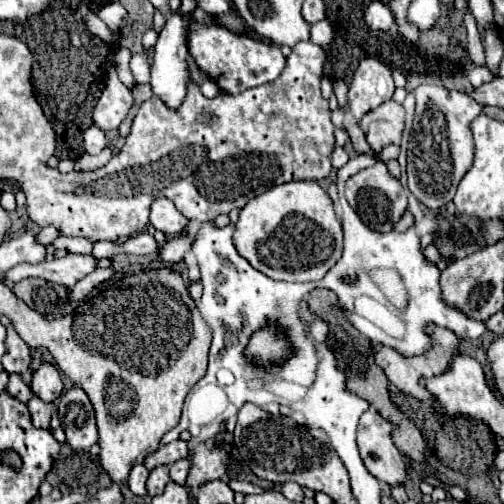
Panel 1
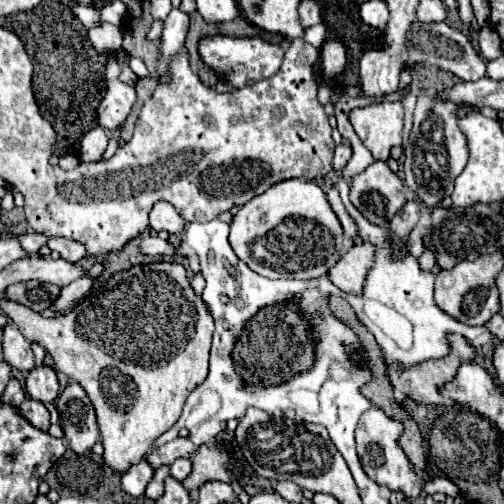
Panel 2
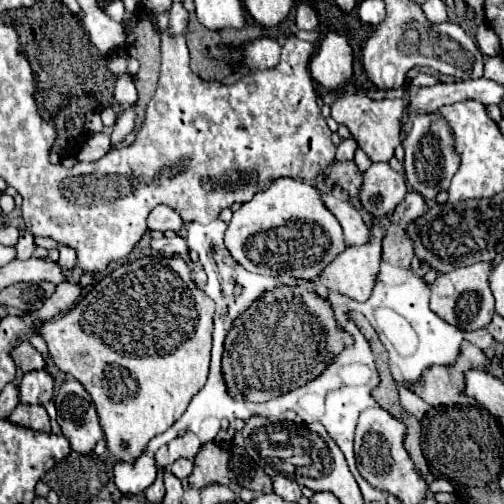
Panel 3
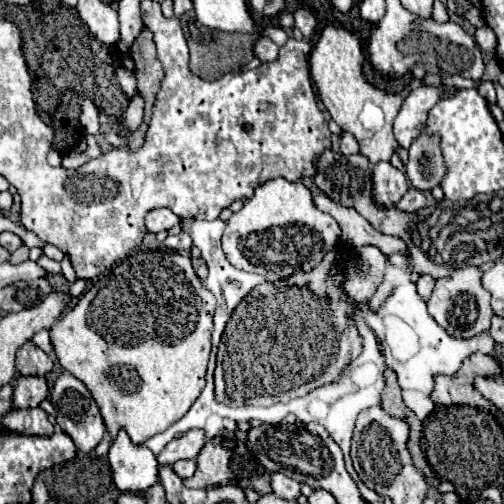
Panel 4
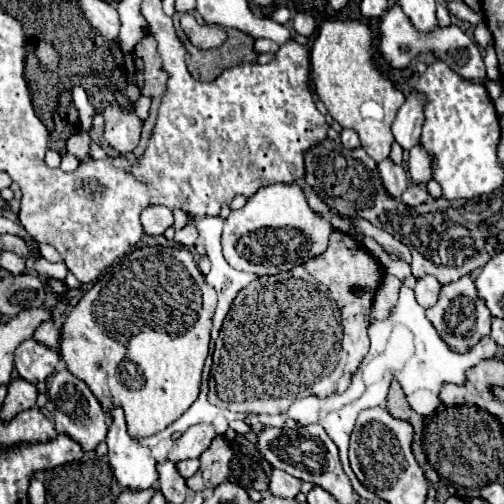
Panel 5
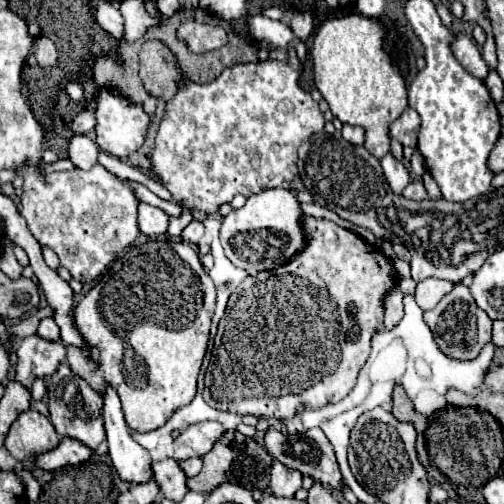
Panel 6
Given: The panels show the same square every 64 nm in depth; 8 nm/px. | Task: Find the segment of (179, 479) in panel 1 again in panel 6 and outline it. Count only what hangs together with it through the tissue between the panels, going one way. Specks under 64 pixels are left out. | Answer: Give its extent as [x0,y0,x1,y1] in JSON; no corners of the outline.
[180,458,202,478]

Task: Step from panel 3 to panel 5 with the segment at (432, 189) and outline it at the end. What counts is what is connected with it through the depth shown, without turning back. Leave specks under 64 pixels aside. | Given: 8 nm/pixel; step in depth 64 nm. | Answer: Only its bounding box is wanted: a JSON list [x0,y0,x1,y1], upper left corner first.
[408,144,434,184]

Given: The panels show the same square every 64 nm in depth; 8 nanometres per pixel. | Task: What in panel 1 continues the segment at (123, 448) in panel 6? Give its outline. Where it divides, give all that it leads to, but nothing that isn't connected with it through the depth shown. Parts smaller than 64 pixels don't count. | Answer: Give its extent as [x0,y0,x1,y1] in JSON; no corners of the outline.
[128,464,148,496]

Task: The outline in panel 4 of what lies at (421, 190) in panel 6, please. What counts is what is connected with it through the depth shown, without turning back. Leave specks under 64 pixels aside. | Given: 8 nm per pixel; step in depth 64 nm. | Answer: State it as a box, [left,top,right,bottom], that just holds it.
[396,188,428,212]

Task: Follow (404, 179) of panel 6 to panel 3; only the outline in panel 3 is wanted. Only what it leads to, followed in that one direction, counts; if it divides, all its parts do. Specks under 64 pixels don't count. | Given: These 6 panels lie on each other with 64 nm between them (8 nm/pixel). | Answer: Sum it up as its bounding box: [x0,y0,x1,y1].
[358,162,408,218]

